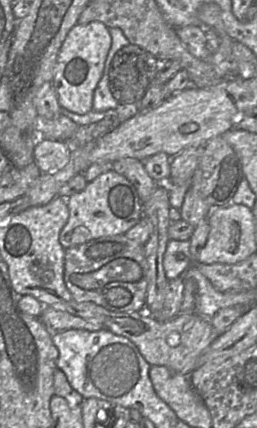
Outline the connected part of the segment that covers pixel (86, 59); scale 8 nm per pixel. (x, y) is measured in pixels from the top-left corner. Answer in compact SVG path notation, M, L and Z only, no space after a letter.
M99 21L76 24L67 34L54 67L52 86L60 106L72 113L85 115L92 111L94 91L102 78L112 38L109 28Z

